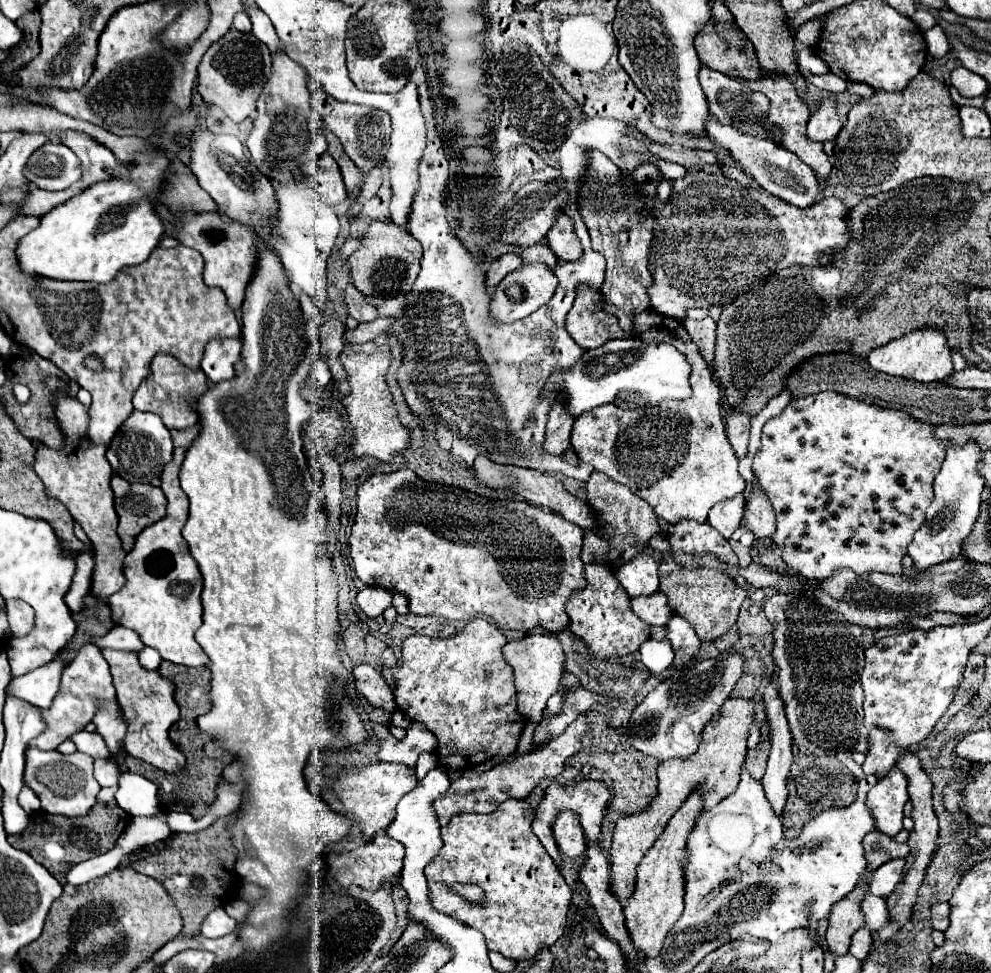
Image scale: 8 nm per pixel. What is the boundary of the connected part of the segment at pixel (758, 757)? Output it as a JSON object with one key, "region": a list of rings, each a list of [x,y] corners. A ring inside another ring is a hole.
{"region":[[[763,722],[763,726],[761,726],[761,742],[757,744],[755,750],[747,752],[747,760],[745,760],[745,768],[749,770],[749,774],[755,780],[761,780],[763,774],[765,774],[767,754],[769,754],[769,730],[767,730],[767,722]]]}

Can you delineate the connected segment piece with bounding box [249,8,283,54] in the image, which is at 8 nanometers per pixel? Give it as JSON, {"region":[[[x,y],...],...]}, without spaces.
{"region":[[[251,8],[251,10],[249,10],[249,18],[251,18],[251,22],[253,22],[253,36],[257,36],[261,42],[265,42],[267,48],[271,50],[271,54],[275,54],[277,50],[283,50],[281,40],[275,36],[273,24],[269,24],[269,18],[265,18],[265,16],[261,14],[261,10]]]}

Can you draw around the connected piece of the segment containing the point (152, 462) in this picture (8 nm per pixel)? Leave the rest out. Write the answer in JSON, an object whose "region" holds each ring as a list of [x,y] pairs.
{"region":[[[133,410],[129,418],[121,424],[117,434],[107,446],[105,452],[107,462],[111,464],[113,472],[117,472],[127,482],[147,482],[157,484],[157,478],[163,472],[163,466],[173,458],[173,442],[167,426],[157,414]]]}

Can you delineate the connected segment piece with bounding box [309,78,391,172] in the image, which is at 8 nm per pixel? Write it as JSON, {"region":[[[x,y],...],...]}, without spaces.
{"region":[[[309,78],[309,92],[311,92],[313,110],[321,114],[321,118],[329,126],[329,130],[341,140],[347,156],[355,162],[355,166],[361,172],[369,172],[375,166],[379,166],[381,160],[385,158],[385,152],[389,146],[389,134],[391,134],[389,114],[383,110],[375,110],[371,106],[337,102],[329,94],[325,94],[325,90],[321,90],[321,86],[317,86],[317,82],[313,82],[311,78]]]}

